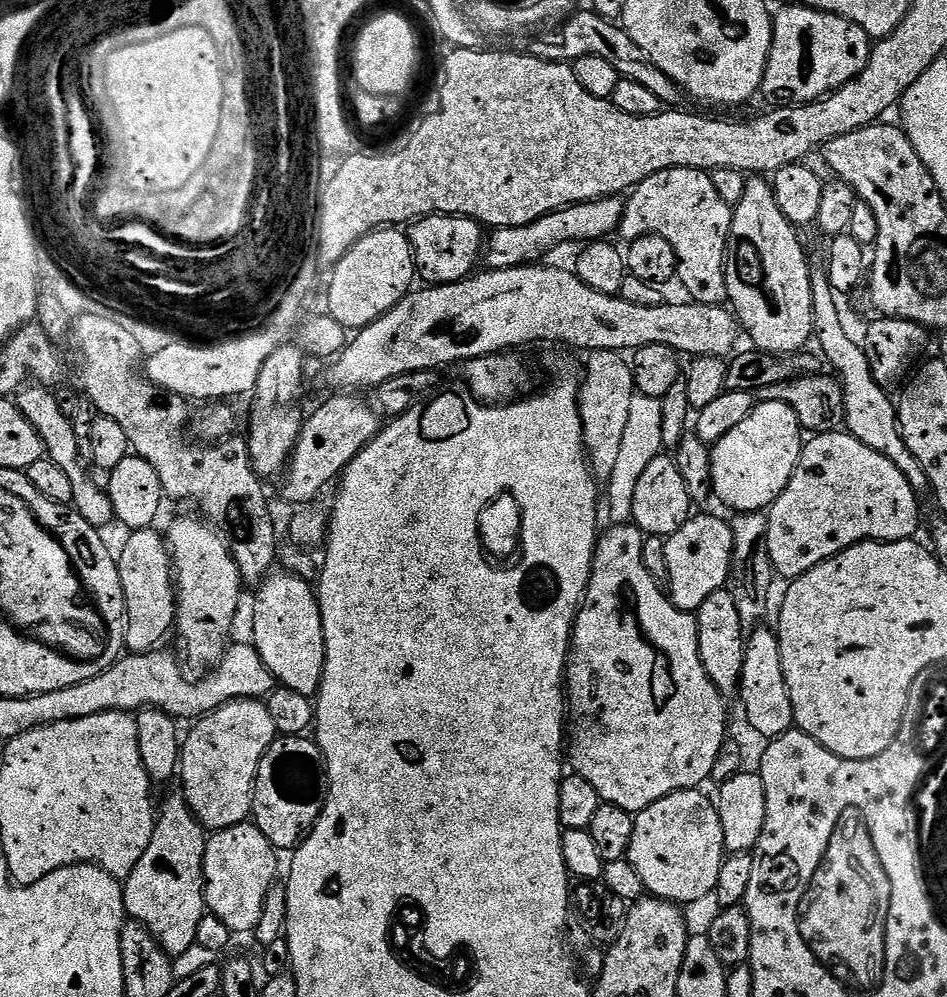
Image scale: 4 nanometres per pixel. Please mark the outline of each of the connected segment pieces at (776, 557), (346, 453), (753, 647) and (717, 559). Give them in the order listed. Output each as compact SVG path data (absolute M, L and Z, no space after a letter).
M847 430L838 431L821 431L811 437L813 440L809 444L807 441L801 447L798 466L786 490L782 490L782 494L766 512L769 519L766 545L772 571L789 582L850 546L863 544L865 540L910 540L920 528L921 501L906 475L898 470L890 458L864 445Z
M332 394L328 401L313 414L303 421L303 428L297 439L296 448L292 452L291 459L287 464L286 479L284 484L284 496L296 506L308 506L312 499L327 486L335 481L348 467L348 463L364 449L372 439L380 433L382 427L381 417L372 410L372 405L367 399L359 400L356 394Z
M761 626L747 637L738 700L744 703L748 724L763 738L781 736L794 728L794 708L786 686L780 657L780 638L771 627Z
M693 514L672 536L664 541L666 554L666 592L672 604L683 612L696 613L710 598L727 585L734 550L732 525L720 516Z

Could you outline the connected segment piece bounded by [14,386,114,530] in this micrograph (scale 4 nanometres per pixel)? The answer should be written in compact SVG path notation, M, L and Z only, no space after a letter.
M25 386L16 393L14 403L18 411L26 418L26 422L30 422L30 426L34 426L34 430L38 430L38 438L42 438L47 459L53 460L66 473L66 478L70 478L70 486L74 490L71 507L79 516L86 518L86 522L90 522L90 526L94 526L97 530L104 530L104 527L110 522L113 523L114 520L112 503L107 491L101 485L99 488L92 481L91 474L84 469L87 467L85 461L80 459L72 417L62 414L62 410L58 410L55 391L48 386Z

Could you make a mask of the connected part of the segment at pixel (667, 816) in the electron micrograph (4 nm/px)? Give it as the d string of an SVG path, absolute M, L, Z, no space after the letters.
M688 788L684 792L675 792L650 806L646 810L635 813L634 834L630 834L630 846L627 859L634 870L638 870L638 878L642 878L644 891L649 897L666 900L677 906L696 904L715 893L718 886L718 873L722 871L726 859L724 839L722 838L722 822L713 797L703 796L703 791Z

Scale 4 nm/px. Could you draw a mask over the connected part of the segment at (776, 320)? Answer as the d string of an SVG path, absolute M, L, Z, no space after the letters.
M764 178L746 179L746 190L742 190L742 202L734 206L732 236L728 240L728 263L726 270L727 303L734 313L739 327L748 331L753 349L760 349L775 357L790 357L793 353L807 349L813 339L811 310L811 267L804 253L797 225L790 223L778 204L776 192Z

